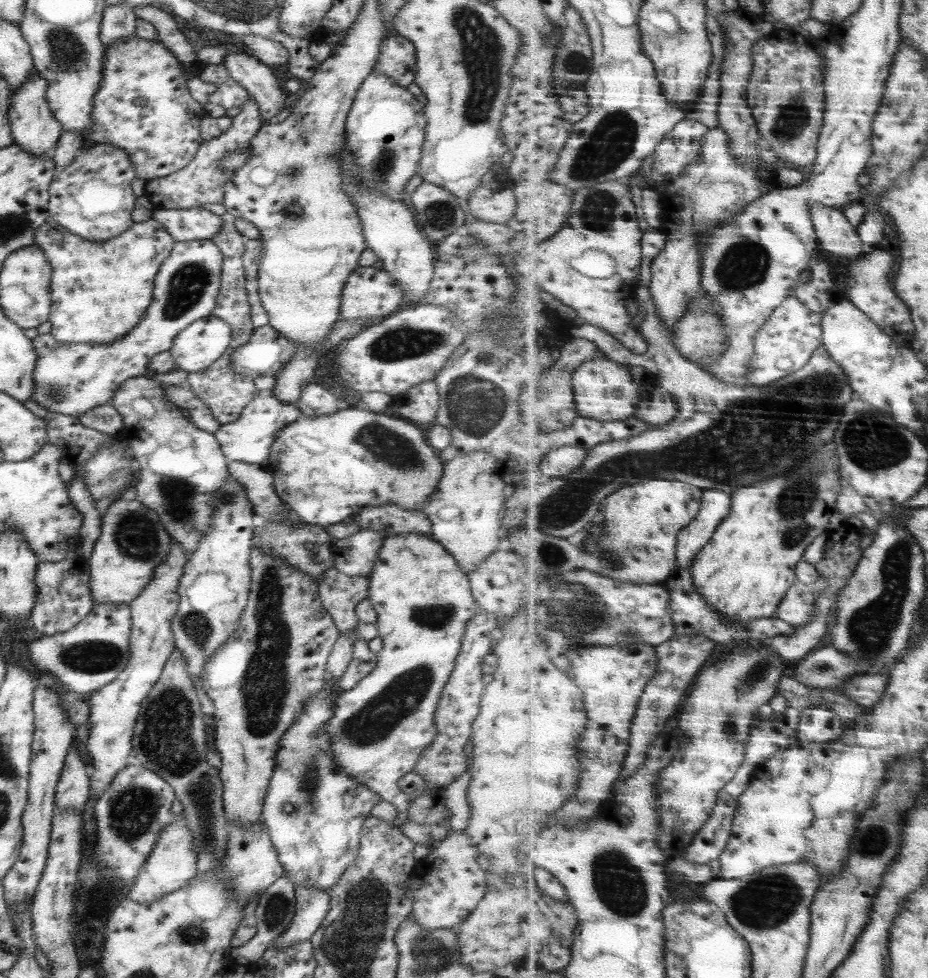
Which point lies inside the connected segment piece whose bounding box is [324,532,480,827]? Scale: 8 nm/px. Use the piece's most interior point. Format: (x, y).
(423, 600)

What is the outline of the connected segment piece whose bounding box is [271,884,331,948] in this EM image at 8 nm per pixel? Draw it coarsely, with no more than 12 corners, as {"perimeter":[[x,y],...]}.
{"perimeter":[[295,887],[295,915],[279,948],[310,940],[330,908],[329,891]]}

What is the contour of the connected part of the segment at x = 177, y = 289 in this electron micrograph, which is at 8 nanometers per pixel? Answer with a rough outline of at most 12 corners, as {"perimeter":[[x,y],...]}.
{"perimeter":[[176,242],[143,319],[108,345],[32,340],[31,400],[79,416],[211,314],[223,256]]}

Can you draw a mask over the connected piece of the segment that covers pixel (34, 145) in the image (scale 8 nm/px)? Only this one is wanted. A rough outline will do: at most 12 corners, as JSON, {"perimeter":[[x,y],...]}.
{"perimeter":[[31,73],[12,92],[11,135],[33,156],[63,135],[46,100],[48,81]]}

